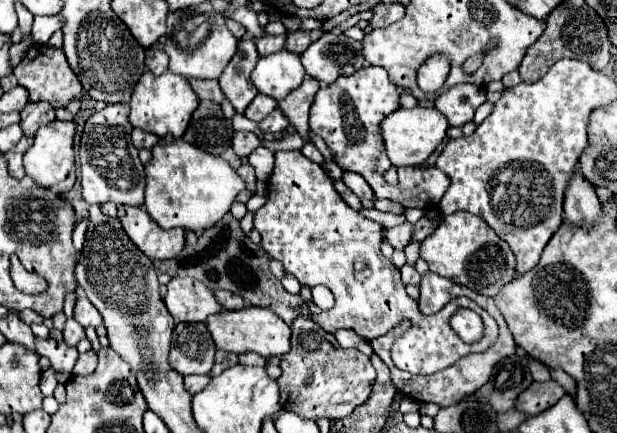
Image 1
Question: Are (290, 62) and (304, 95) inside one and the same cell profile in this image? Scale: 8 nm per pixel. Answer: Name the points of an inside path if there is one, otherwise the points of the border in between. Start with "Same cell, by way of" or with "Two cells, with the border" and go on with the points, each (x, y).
Two cells, with the border (279, 102), (290, 91), (300, 87), (302, 81), (307, 76)

